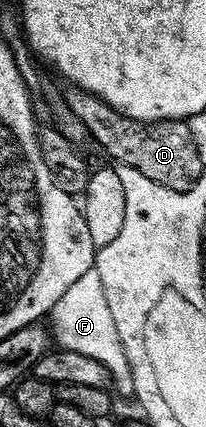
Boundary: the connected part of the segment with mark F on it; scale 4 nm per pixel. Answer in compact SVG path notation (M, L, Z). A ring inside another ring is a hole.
M95 267L81 273L79 279L60 296L55 307L50 309L50 319L49 329L58 348L74 350L103 362L114 378L115 391L121 395L134 394L134 377L131 375L130 363L123 351L115 319L112 318L111 309L107 304L102 279Z

